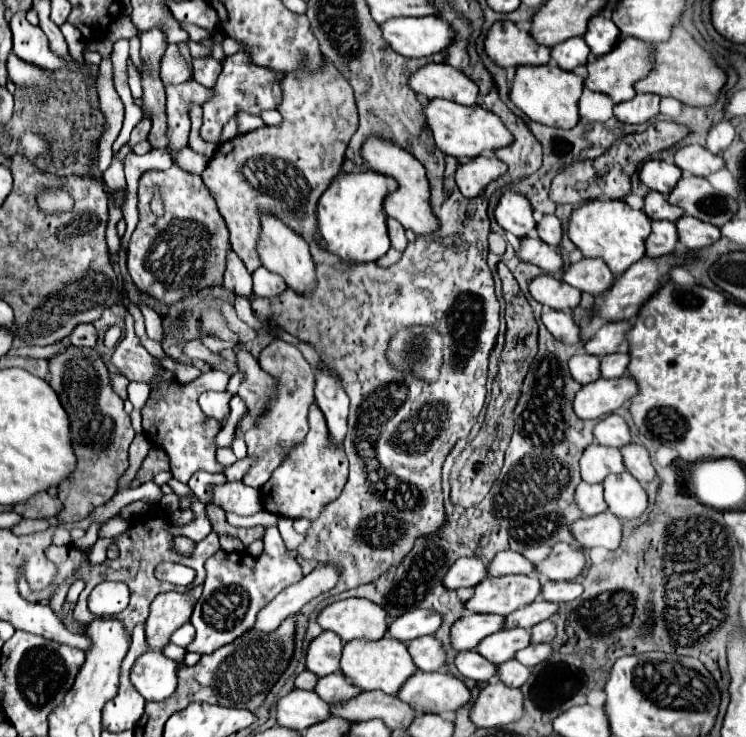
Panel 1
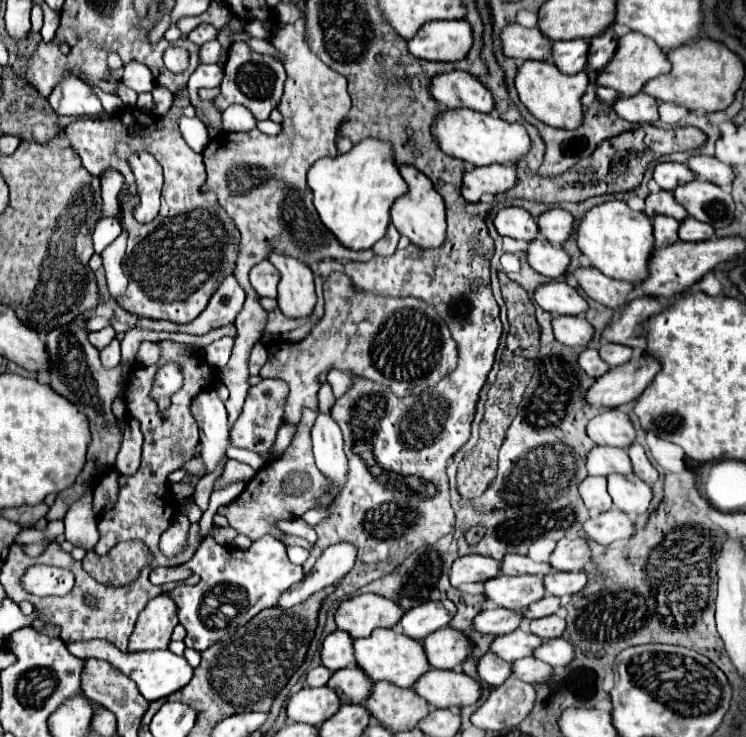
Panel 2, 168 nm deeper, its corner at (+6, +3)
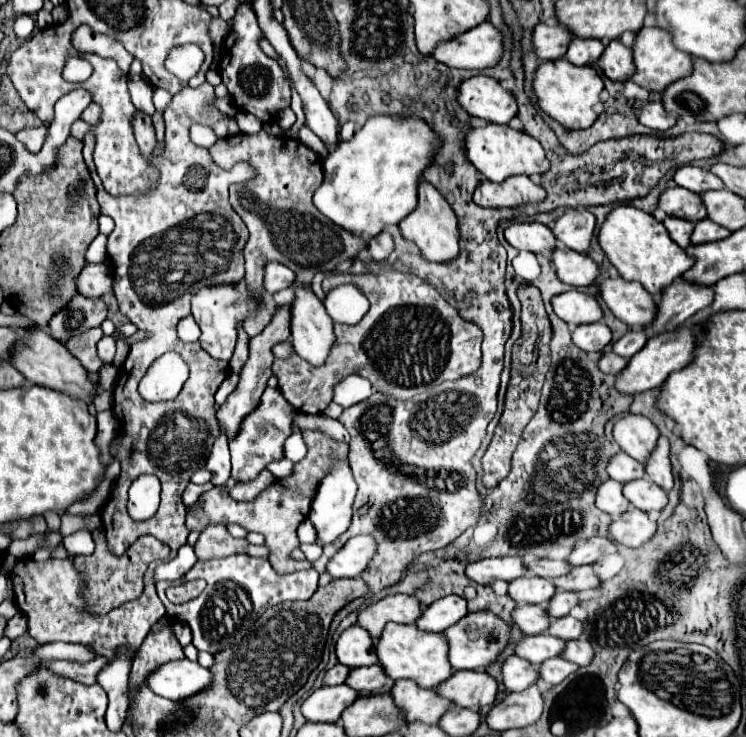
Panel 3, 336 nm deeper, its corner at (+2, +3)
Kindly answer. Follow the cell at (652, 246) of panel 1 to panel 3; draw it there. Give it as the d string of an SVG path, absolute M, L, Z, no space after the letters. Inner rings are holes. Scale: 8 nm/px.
M666 218L664 226L670 234L670 238L680 246L680 248L688 248L690 246L690 232L694 230L694 224L690 220L682 220L682 218Z

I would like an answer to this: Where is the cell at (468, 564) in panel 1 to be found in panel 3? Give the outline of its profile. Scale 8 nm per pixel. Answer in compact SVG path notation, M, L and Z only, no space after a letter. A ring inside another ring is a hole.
M504 556L504 558L484 558L478 562L470 562L466 566L466 576L478 584L490 584L492 580L514 580L524 576L526 568L520 558Z

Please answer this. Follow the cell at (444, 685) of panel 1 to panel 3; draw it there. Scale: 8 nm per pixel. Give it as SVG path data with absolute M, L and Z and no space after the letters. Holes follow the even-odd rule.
M458 670L436 688L438 696L450 700L456 706L468 710L480 710L482 706L490 706L498 694L498 682L486 672L476 670Z

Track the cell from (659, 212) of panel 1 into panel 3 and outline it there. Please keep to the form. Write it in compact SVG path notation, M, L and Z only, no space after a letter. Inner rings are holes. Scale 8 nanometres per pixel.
M680 186L666 188L658 198L658 210L666 212L668 216L684 218L690 222L698 222L706 218L706 208L702 208L702 202L698 200L696 192L690 192Z

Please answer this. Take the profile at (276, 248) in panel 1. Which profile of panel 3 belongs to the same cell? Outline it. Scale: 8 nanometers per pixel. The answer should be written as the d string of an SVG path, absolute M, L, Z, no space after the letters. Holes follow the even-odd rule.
M300 286L290 304L290 314L290 334L296 354L314 366L322 364L334 344L334 322L326 314L322 300L310 286Z

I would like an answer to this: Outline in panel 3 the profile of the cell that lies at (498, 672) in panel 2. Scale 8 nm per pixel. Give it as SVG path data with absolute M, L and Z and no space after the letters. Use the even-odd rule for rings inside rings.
M510 656L502 664L502 682L508 692L520 692L538 680L538 666L522 660L518 656Z

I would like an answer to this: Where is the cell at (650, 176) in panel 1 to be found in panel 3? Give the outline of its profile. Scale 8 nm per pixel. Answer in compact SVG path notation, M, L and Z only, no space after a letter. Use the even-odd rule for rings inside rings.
M682 166L674 174L674 184L692 190L692 192L706 192L706 190L716 190L724 188L722 180L718 180L712 172L696 168L696 166Z

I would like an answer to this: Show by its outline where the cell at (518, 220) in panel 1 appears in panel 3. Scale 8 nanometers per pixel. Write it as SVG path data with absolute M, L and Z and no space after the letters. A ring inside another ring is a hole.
M512 222L504 230L504 236L510 246L528 252L550 252L556 246L556 238L550 228L540 222Z

